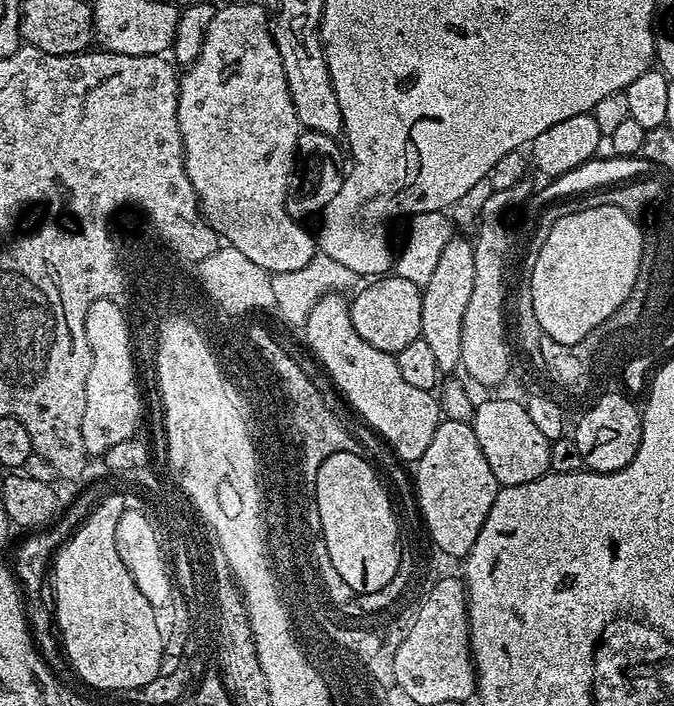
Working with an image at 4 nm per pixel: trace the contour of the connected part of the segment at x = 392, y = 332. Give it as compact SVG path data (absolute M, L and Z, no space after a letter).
M385 274L365 284L368 285L356 297L351 297L348 309L354 330L358 330L358 334L370 342L370 346L394 354L403 350L409 342L421 339L424 297L421 285L395 274Z

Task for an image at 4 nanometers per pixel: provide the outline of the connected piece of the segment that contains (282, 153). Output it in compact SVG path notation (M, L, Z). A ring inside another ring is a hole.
M228 4L225 8L222 6L216 8L216 17L214 22L210 22L210 30L206 30L206 42L202 42L202 54L198 54L198 58L192 64L187 65L183 69L182 75L179 77L180 89L178 90L178 130L182 134L182 146L184 147L184 165L186 166L186 174L190 178L190 182L196 191L196 199L200 201L200 210L204 214L208 225L216 231L217 237L221 241L227 242L231 247L242 250L242 254L246 254L246 258L250 258L250 262L255 262L258 266L262 266L262 270L266 270L269 274L277 272L289 272L290 270L298 270L302 266L306 266L306 262L310 262L310 258L314 258L318 251L318 240L315 235L312 236L303 227L305 226L301 221L294 219L288 213L288 205L286 197L288 195L288 183L292 181L292 169L296 166L296 143L302 131L300 123L298 122L298 114L294 114L294 102L290 102L290 86L286 86L286 70L282 70L282 58L278 54L278 46L272 37L272 30L270 27L270 16L264 13L264 8L260 4Z

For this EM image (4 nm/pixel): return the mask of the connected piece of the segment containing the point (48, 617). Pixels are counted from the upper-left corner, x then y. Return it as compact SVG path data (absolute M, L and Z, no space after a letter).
M92 484L84 488L72 501L67 501L66 507L46 528L33 531L16 548L16 564L14 560L14 575L18 581L18 587L22 593L22 599L26 605L28 627L32 633L32 639L45 661L52 659L62 652L62 644L58 639L56 627L56 613L54 611L54 588L50 583L50 573L57 552L60 547L71 538L72 533L80 527L80 524L92 512L92 509L104 499L106 489L100 484Z

